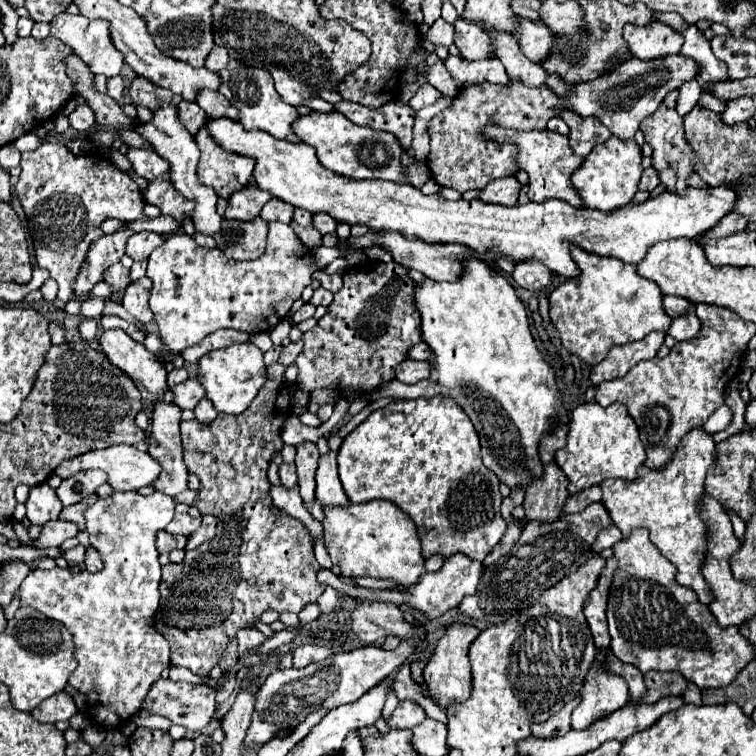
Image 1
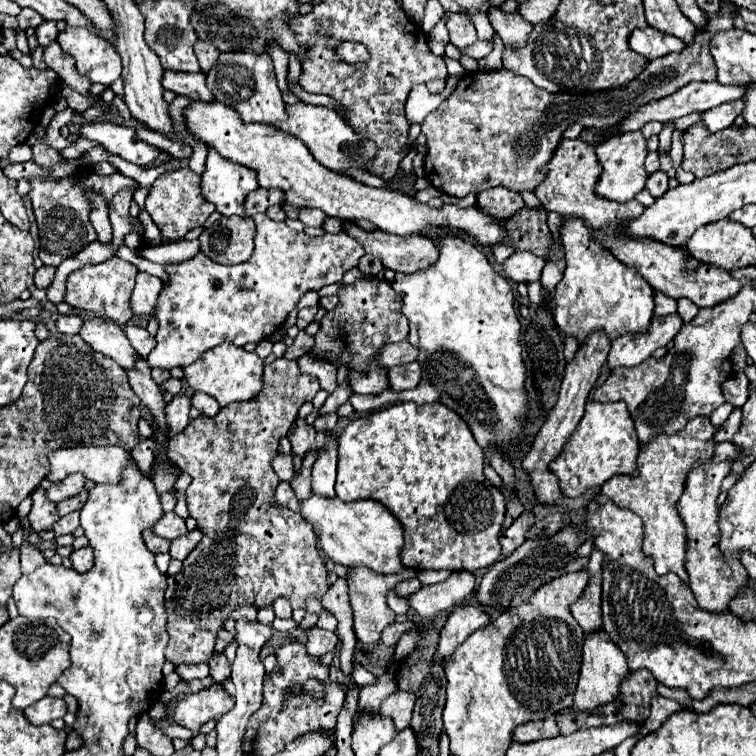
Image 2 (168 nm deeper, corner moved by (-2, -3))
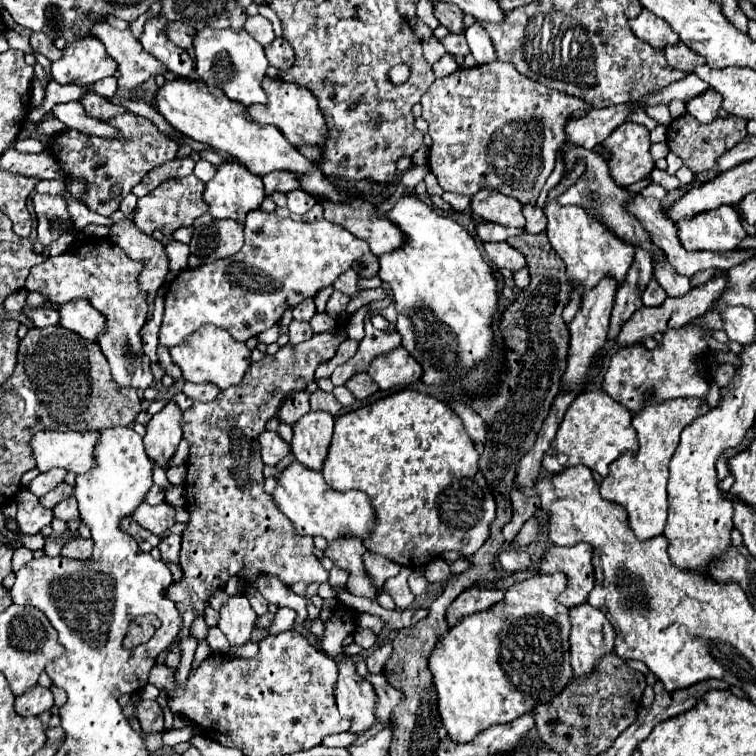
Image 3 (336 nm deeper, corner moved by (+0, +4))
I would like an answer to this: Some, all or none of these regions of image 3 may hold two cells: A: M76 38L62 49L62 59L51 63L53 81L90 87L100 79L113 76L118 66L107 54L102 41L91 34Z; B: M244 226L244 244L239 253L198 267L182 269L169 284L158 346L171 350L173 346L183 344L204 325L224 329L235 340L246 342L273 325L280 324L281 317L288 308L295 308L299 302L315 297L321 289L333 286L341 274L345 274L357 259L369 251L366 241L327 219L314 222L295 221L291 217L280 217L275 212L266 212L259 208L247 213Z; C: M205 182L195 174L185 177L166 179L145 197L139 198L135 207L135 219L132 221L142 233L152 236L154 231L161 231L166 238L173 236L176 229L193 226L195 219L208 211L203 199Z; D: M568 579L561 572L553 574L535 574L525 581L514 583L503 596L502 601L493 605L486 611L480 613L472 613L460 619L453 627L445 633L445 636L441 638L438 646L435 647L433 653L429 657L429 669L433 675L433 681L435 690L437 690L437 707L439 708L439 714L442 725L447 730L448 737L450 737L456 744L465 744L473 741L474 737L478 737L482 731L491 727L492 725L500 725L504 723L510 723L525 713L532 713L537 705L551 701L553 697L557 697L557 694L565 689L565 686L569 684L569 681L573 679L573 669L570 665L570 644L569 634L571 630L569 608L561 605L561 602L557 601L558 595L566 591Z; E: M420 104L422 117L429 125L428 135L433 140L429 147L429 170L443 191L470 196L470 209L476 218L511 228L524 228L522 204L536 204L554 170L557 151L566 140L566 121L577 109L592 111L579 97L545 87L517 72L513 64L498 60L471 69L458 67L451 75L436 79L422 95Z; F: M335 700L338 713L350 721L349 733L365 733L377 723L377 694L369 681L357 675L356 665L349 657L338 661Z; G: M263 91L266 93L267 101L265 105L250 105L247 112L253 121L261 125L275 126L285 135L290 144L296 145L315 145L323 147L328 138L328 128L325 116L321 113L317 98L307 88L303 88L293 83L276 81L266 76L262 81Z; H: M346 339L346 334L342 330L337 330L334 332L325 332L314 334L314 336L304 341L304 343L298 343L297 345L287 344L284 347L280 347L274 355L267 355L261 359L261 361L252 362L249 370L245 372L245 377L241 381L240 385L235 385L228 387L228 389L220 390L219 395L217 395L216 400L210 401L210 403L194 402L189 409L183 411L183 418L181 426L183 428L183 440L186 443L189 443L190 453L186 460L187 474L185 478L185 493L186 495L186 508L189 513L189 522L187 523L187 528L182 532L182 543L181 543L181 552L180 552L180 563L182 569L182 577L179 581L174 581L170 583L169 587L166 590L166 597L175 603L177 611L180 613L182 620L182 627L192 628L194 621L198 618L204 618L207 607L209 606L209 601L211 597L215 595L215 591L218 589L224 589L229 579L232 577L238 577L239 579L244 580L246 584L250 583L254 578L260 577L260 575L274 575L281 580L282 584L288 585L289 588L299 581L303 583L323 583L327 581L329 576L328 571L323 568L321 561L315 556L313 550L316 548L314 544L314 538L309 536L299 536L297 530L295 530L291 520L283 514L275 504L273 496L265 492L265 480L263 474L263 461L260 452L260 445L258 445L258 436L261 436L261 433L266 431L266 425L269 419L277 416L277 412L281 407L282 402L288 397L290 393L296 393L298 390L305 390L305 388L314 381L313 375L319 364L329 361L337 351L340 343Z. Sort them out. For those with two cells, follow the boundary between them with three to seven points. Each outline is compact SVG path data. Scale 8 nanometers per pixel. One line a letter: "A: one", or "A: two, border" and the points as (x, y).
A: one
B: one
C: one
D: one
E: two, border (470, 196), (485, 187), (514, 196), (522, 203)
F: one
G: one
H: one

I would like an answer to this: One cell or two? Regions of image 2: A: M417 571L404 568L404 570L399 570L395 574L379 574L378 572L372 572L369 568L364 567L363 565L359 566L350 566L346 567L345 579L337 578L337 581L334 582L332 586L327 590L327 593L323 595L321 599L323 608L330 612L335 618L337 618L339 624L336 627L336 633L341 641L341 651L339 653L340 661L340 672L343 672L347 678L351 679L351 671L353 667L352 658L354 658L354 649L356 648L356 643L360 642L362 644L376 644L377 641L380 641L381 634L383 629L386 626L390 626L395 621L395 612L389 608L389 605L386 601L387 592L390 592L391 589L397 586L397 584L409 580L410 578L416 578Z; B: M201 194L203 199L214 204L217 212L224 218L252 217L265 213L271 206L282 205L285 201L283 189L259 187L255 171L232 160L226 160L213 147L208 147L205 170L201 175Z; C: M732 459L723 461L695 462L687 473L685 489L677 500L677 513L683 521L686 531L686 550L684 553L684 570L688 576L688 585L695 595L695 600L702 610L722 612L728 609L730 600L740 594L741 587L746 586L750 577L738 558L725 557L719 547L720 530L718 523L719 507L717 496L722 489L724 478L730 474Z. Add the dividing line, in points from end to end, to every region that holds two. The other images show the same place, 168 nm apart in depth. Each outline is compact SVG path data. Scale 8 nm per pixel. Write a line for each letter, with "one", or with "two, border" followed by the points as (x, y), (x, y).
A: two, border (345, 579), (348, 601), (353, 617), (353, 631), (357, 641)
B: two, border (260, 187), (255, 188), (244, 199), (243, 207), (246, 216)
C: one

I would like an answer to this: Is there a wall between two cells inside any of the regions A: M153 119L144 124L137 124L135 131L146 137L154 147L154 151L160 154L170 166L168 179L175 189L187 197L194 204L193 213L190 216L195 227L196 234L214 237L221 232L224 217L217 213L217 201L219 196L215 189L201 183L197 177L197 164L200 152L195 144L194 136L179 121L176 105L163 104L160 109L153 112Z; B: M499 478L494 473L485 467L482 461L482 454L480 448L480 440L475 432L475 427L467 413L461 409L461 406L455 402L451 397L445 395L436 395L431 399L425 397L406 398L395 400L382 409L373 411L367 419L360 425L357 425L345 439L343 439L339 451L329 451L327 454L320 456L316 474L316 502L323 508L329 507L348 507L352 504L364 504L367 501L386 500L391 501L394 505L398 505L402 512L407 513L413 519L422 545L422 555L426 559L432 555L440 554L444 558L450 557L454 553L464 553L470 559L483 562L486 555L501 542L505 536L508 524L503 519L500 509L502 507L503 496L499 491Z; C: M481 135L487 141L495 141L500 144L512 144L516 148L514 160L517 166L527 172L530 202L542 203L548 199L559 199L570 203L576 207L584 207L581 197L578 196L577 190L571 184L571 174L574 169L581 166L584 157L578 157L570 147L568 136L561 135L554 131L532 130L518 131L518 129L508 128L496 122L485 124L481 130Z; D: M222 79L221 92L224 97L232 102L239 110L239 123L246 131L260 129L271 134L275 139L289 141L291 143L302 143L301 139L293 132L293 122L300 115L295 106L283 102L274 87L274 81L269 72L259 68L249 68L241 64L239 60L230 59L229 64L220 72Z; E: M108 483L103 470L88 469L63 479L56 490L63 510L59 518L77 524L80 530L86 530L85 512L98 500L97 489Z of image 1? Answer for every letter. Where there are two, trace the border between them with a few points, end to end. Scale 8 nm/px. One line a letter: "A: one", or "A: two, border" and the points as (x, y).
A: one
B: two, border (338, 451), (336, 454), (338, 479), (345, 496), (352, 503)
C: one
D: one
E: two, border (94, 494), (76, 503), (64, 506)

